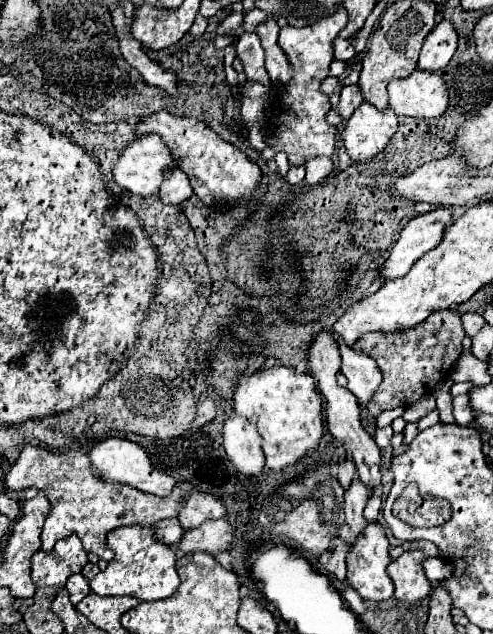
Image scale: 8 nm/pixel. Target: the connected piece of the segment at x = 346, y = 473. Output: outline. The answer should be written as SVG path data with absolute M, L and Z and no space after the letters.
M341 461L339 463L339 475L337 475L337 479L339 479L339 483L341 483L341 487L345 491L351 487L353 477L355 477L355 465L349 463L349 461Z

